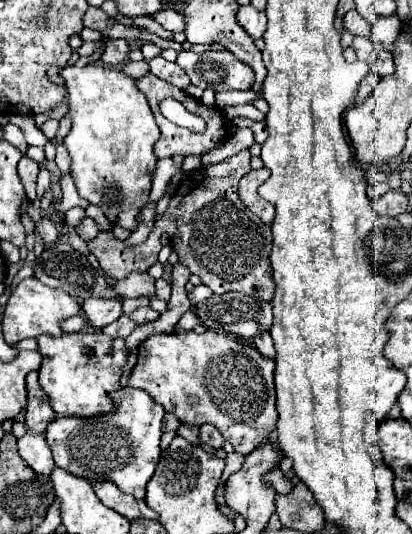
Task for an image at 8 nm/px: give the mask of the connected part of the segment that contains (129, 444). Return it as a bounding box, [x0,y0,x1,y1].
[46,386,164,500]

